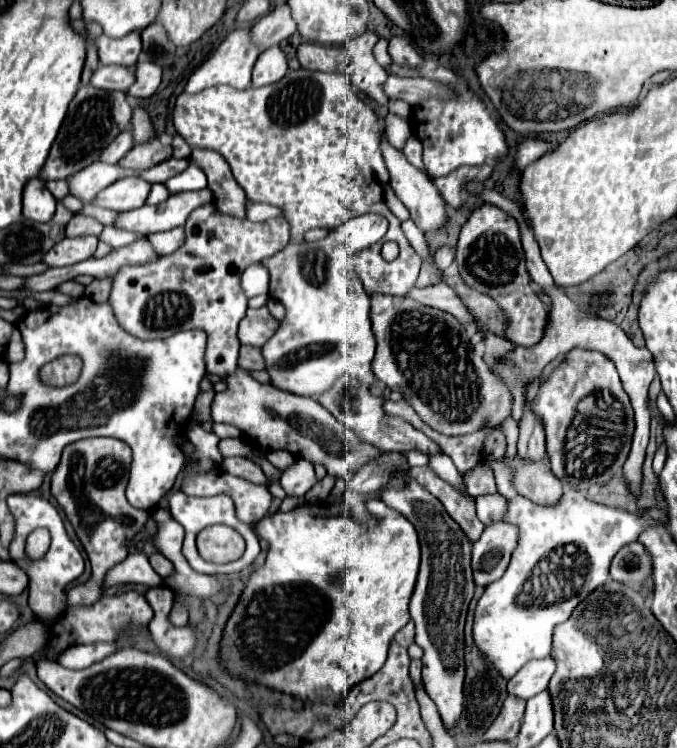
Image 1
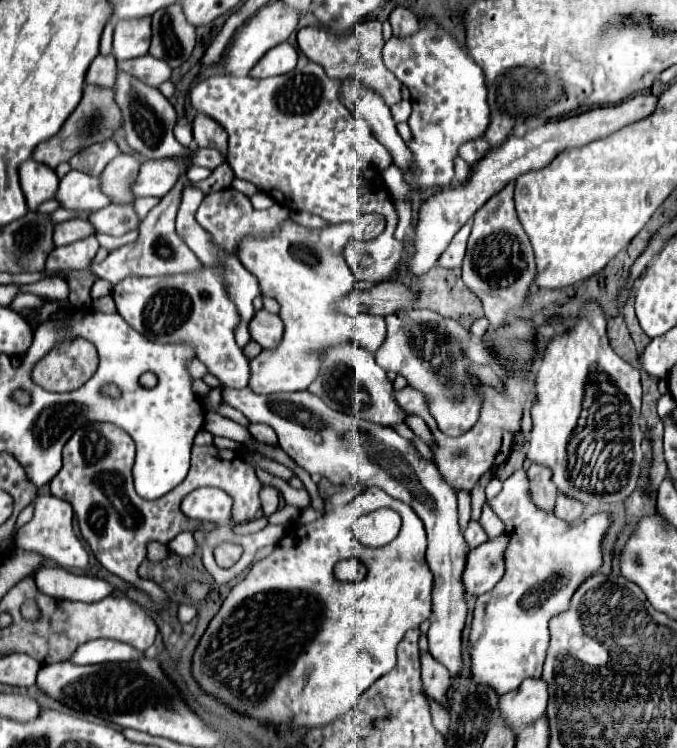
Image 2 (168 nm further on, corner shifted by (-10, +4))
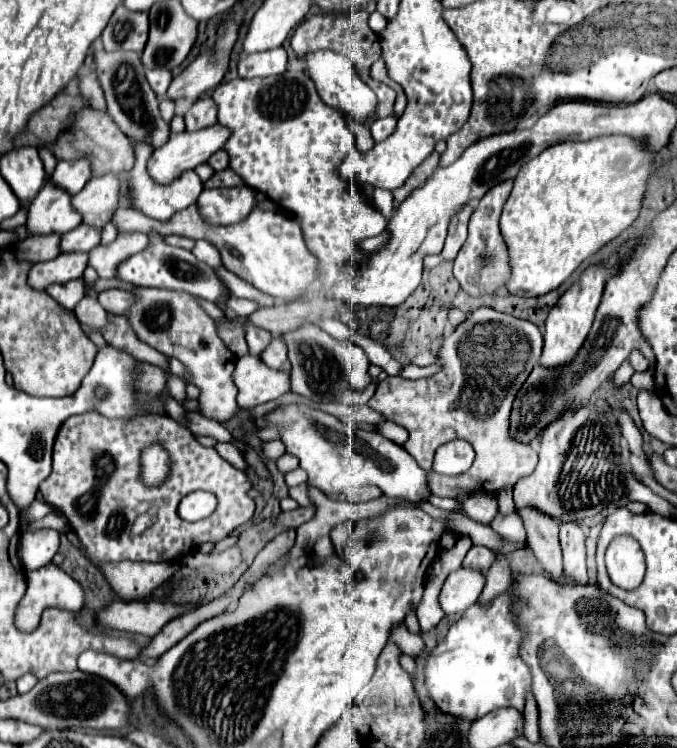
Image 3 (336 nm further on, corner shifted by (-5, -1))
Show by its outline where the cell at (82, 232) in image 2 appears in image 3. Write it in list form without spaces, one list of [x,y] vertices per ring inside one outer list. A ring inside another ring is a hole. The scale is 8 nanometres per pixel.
[[[61,234],[29,236],[17,244],[17,256],[29,262],[47,262],[61,254]]]

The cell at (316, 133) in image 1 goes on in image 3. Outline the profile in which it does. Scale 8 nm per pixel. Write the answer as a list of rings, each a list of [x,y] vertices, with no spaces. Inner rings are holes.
[[[287,70],[281,76],[269,78],[235,78],[213,88],[211,98],[217,104],[219,124],[231,130],[231,136],[223,146],[223,150],[229,152],[229,168],[239,174],[249,188],[263,192],[277,206],[299,216],[305,242],[321,262],[333,262],[341,266],[345,262],[363,260],[359,242],[381,234],[387,226],[387,220],[371,202],[367,202],[361,184],[349,182],[341,176],[341,160],[357,150],[357,138],[349,130],[345,116],[329,108],[319,98],[311,76],[305,70]]]

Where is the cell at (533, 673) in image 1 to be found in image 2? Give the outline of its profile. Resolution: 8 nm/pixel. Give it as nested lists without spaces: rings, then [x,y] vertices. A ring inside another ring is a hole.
[[[526,679],[518,689],[500,697],[500,717],[508,729],[516,731],[538,721],[546,713],[548,693],[542,679]]]

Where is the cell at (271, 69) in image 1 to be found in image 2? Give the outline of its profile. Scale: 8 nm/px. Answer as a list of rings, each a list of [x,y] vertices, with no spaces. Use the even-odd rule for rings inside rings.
[[[280,43],[278,47],[270,49],[266,57],[258,61],[256,67],[250,69],[250,75],[260,79],[260,77],[274,77],[274,75],[288,73],[296,67],[296,59],[298,59],[296,49],[290,43]]]

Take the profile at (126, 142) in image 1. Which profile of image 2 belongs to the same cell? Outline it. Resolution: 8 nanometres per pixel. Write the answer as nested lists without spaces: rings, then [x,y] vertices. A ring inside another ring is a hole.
[[[108,139],[108,141],[102,141],[102,143],[94,143],[82,151],[78,151],[78,155],[74,155],[68,163],[72,169],[78,169],[82,173],[88,173],[88,175],[94,175],[98,177],[104,167],[118,155],[118,145]]]

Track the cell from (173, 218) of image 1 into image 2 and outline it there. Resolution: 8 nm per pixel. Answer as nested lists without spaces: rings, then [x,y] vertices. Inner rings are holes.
[[[108,205],[104,209],[94,211],[88,217],[90,223],[94,223],[94,235],[98,233],[106,233],[106,235],[124,235],[126,231],[130,231],[130,227],[138,227],[140,219],[136,217],[132,205]]]

